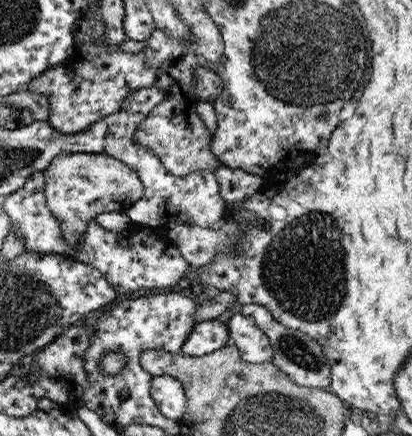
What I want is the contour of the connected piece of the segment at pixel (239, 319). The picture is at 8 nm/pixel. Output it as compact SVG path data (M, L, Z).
M232 313L225 324L240 359L252 364L272 361L270 340L248 313Z

